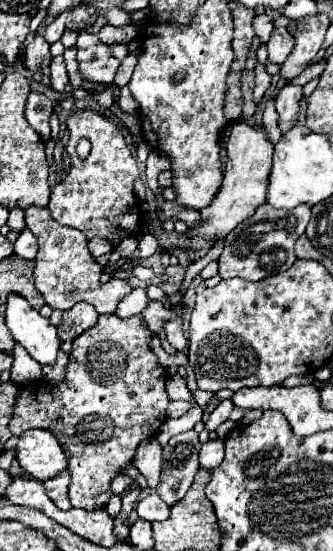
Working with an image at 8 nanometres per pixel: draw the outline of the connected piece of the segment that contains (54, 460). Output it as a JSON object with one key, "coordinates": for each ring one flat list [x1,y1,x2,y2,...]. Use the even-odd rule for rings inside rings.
{"coordinates":[[28,430,18,438,16,460,20,468,34,480,54,478,66,468,62,446,48,430]]}

